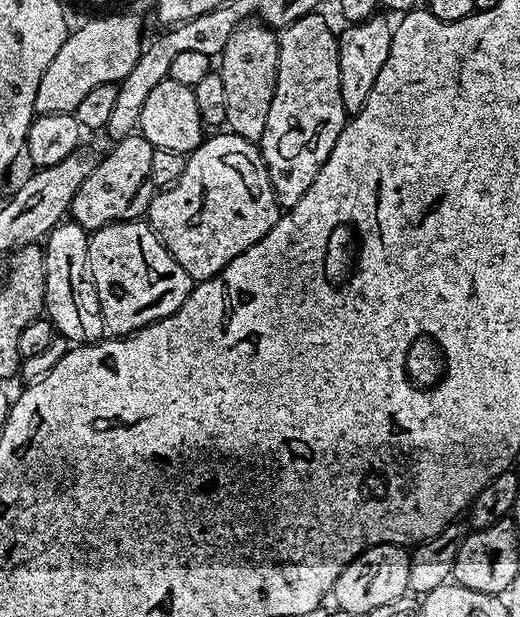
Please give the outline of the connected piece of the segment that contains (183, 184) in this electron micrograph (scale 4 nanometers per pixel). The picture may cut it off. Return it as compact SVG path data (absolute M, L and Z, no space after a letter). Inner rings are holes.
M208 134L199 148L187 155L185 173L181 173L179 180L171 187L156 190L145 212L146 222L151 224L165 249L169 249L171 256L179 262L181 269L185 269L185 273L189 273L193 281L211 279L223 271L225 265L233 261L233 257L245 253L245 249L261 241L261 237L265 237L269 229L277 225L281 214L263 158L256 158L255 163L242 167L235 159L242 157L244 148L230 138L218 139L215 135L218 134Z

